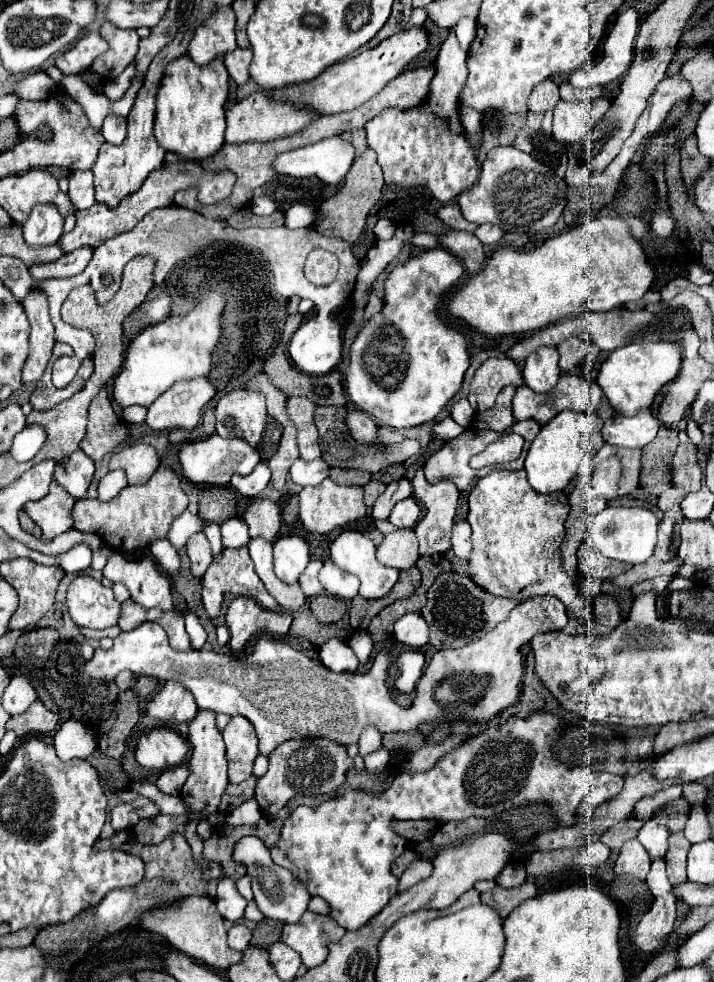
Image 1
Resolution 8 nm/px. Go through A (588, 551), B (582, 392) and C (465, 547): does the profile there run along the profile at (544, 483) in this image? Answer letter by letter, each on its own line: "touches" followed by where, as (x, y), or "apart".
A: apart
B: touches (562, 411)
C: apart

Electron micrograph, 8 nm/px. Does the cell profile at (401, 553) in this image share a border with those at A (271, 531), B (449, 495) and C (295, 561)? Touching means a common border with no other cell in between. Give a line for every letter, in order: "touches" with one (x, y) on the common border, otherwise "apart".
A: apart
B: touches (417, 542)
C: apart

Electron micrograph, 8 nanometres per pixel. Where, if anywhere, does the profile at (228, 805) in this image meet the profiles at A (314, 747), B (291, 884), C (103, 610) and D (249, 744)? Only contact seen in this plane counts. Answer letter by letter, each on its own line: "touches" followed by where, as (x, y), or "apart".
A: touches (254, 787)
B: apart
C: apart
D: touches (241, 781)

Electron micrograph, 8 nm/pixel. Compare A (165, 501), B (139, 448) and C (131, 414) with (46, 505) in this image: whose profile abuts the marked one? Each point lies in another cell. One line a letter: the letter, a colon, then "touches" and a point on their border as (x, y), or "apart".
A: touches (71, 514)
B: apart
C: apart

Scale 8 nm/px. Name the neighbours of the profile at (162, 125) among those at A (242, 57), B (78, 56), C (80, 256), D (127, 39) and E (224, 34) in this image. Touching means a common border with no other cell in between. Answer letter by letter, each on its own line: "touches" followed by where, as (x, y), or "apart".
A: touches (226, 68)
B: apart
C: apart
D: apart
E: touches (203, 66)

